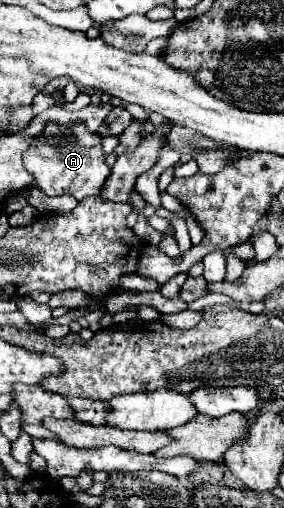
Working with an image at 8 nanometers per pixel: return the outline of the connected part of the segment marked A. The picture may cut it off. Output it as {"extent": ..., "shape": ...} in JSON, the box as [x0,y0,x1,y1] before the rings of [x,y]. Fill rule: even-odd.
{"extent":[24,123,110,201],"shape":[[[48,123],[44,137],[36,139],[24,155],[24,167],[34,175],[36,185],[46,195],[72,195],[78,201],[90,195],[98,195],[110,169],[104,163],[100,135],[90,133],[82,123],[74,127],[58,127]]]}

